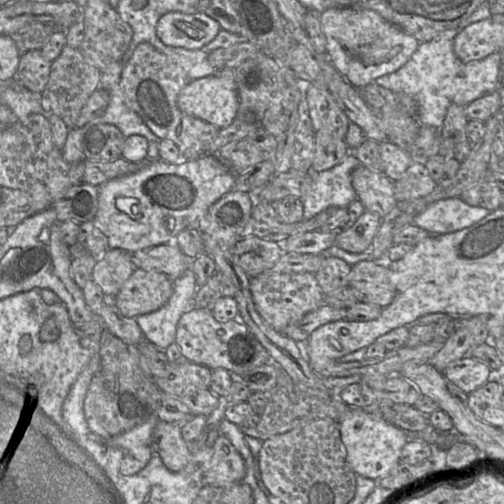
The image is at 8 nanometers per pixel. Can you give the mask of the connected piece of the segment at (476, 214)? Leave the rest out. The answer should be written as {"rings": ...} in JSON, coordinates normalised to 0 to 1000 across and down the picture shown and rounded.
{"rings":[[[913,391],[867,397],[827,425],[817,444],[855,464],[889,464],[929,452],[974,419],[929,407]]]}

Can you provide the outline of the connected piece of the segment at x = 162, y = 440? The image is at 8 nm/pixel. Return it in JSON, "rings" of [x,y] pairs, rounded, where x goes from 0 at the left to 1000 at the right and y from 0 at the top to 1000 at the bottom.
{"rings":[[[313,835],[306,849],[300,887],[331,931],[363,931],[377,913],[377,881],[361,867],[361,839]]]}

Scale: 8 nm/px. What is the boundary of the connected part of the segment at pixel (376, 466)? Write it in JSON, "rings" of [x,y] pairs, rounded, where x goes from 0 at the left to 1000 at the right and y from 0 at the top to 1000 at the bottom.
{"rings":[[[718,810],[690,812],[673,843],[694,927],[708,942],[740,952],[754,952],[784,931],[794,917],[796,895],[812,873],[804,855]]]}

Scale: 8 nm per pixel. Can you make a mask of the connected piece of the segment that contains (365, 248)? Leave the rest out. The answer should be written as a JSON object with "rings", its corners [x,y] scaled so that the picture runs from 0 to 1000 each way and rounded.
{"rings":[[[724,417],[702,444],[669,460],[665,482],[688,500],[732,500],[754,444],[750,425]]]}

